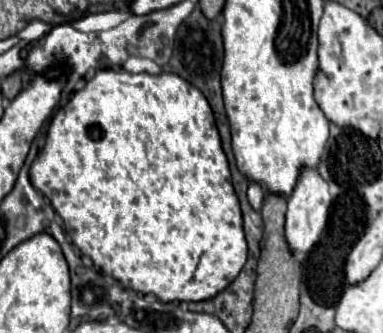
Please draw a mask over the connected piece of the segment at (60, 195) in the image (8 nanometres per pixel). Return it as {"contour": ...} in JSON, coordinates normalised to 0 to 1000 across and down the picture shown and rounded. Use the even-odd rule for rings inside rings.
{"contour":[[[258,207],[222,249],[222,261],[175,303],[175,315],[144,336],[123,387],[117,441],[86,483],[76,526],[81,526],[86,562],[133,604],[138,628],[164,658],[164,694],[180,706],[191,736],[222,772],[232,772],[243,796],[253,796],[269,820],[290,826],[321,862],[347,868],[358,880],[399,883],[431,910],[551,898],[624,826],[629,802],[645,784],[645,724],[634,706],[629,628],[624,628],[624,604],[603,556],[603,514],[598,514],[587,453],[577,441],[556,333],[535,285],[525,285],[514,261],[504,261],[488,237],[473,237],[457,219],[394,225],[394,219],[332,219],[332,213],[300,213],[300,207]]]}

